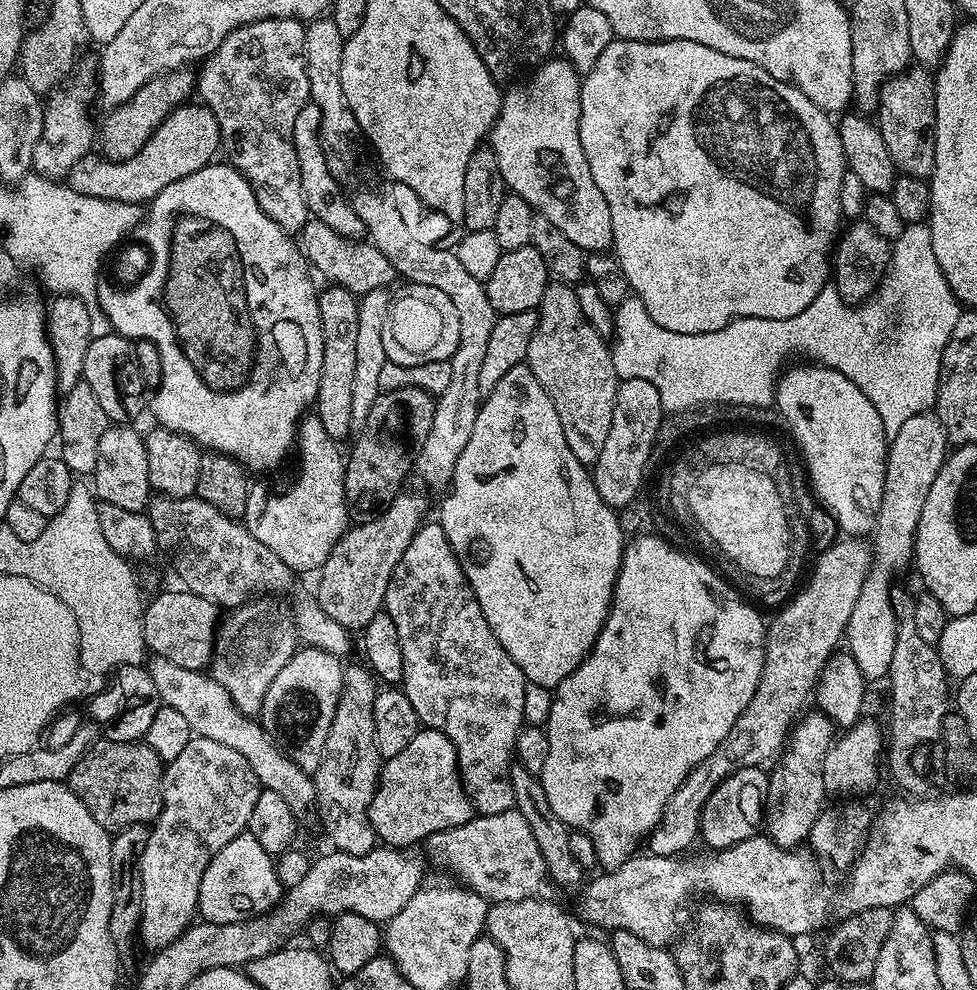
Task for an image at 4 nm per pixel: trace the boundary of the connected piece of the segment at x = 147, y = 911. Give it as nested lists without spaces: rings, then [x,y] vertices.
[[[193,735],[178,758],[167,761],[162,778],[162,810],[151,825],[146,850],[140,855],[142,918],[139,943],[149,950],[168,946],[191,927],[198,916],[198,886],[210,858],[248,827],[254,802],[262,791],[250,762],[214,742]]]

